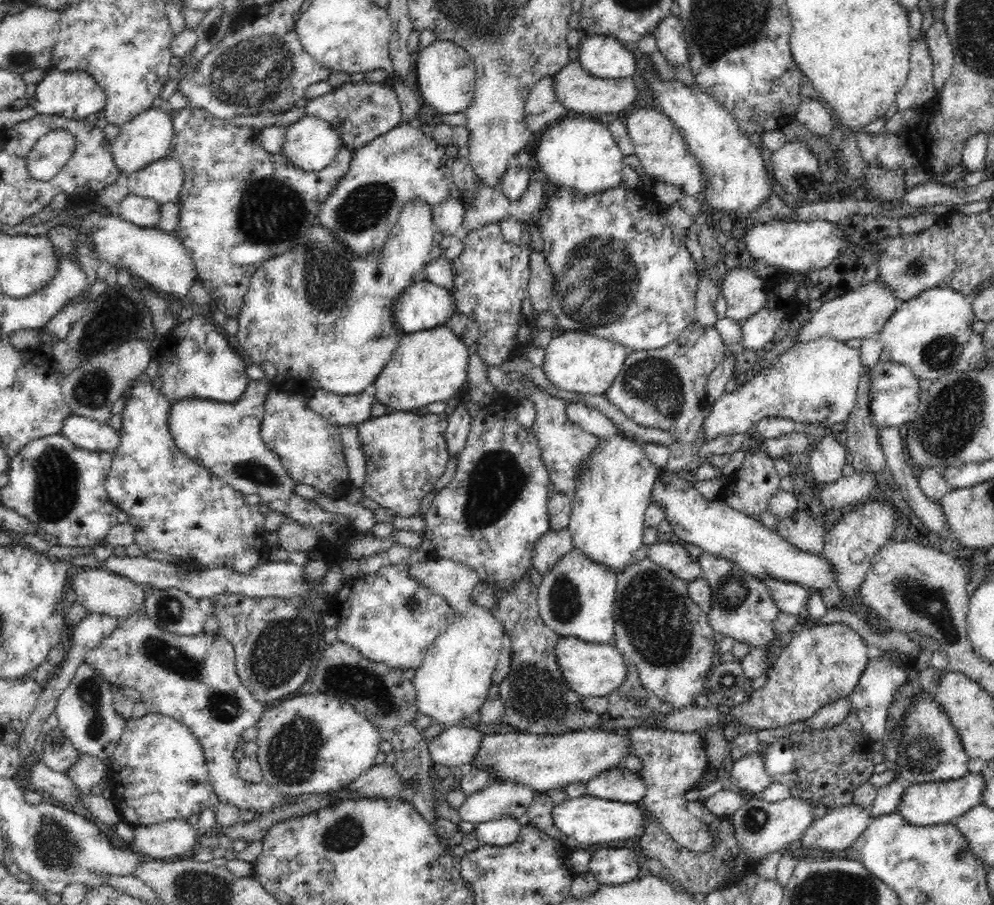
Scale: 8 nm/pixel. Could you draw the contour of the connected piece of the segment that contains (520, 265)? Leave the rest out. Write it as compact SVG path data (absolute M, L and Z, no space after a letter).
M499 223L472 230L462 240L462 254L451 262L456 310L478 323L480 336L475 353L480 355L483 364L501 366L521 351L514 348L513 336L522 314L522 302L528 296L530 253L533 249L524 246L522 243L525 241L517 244L506 241Z

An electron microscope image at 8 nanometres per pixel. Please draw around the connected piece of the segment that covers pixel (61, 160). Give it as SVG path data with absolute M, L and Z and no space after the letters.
M64 128L49 130L26 156L27 172L34 181L49 182L75 155L76 136Z

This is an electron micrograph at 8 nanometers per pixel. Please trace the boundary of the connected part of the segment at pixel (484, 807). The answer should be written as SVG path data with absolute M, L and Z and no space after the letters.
M496 781L468 796L458 811L464 822L475 825L500 818L517 819L526 812L535 796L526 785Z

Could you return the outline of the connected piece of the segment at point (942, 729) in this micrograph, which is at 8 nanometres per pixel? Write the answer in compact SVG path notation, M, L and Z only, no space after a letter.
M927 693L915 696L912 706L902 716L905 732L898 744L897 777L912 784L957 780L966 775L971 759L963 747L961 738L950 723L944 709Z

